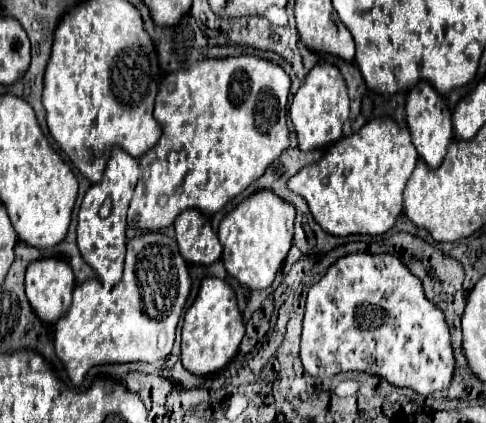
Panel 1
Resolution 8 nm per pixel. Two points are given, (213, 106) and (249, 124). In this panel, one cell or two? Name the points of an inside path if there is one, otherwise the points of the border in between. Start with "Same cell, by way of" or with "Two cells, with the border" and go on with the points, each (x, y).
Same cell, by way of (231, 115)

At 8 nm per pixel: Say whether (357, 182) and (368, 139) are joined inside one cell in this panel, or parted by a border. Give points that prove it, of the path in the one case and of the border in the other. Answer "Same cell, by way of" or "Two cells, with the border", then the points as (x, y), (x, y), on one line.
Same cell, by way of (355, 181), (371, 168), (377, 144)

